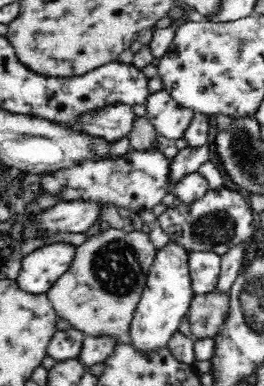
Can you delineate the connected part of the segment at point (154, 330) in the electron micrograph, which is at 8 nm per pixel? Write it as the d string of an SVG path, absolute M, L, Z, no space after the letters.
M173 240L157 252L130 325L129 344L133 345L137 352L152 353L167 347L170 338L181 330L181 326L186 322L191 301L196 295L191 288L189 276L190 254L179 241Z

